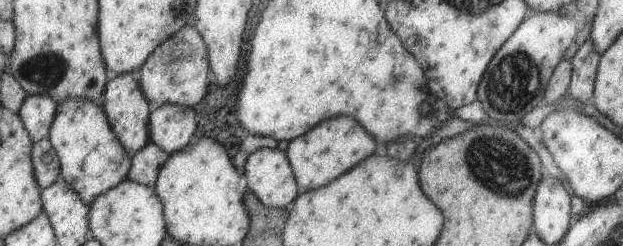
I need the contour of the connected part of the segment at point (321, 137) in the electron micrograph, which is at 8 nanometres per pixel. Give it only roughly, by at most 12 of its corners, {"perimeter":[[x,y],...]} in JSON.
{"perimeter":[[350,116],[282,145],[296,184],[320,188],[376,150]]}

